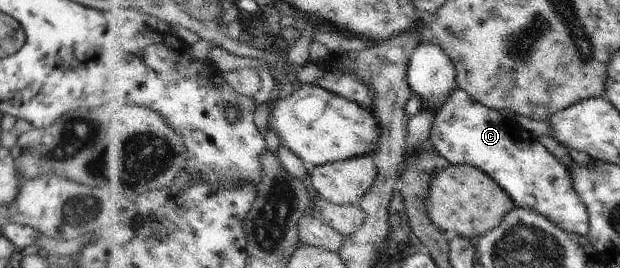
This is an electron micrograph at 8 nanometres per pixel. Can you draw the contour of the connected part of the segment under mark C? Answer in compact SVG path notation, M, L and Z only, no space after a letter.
M459 87L453 98L441 108L441 112L438 112L432 130L431 143L453 165L473 165L484 168L513 197L519 208L536 210L539 214L551 218L553 224L565 229L565 232L587 237L591 227L588 208L585 208L580 193L573 186L568 167L557 160L553 152L545 148L537 139L537 136L523 128L515 118L508 119L503 116L503 111L481 104L481 101L471 96L467 90Z

